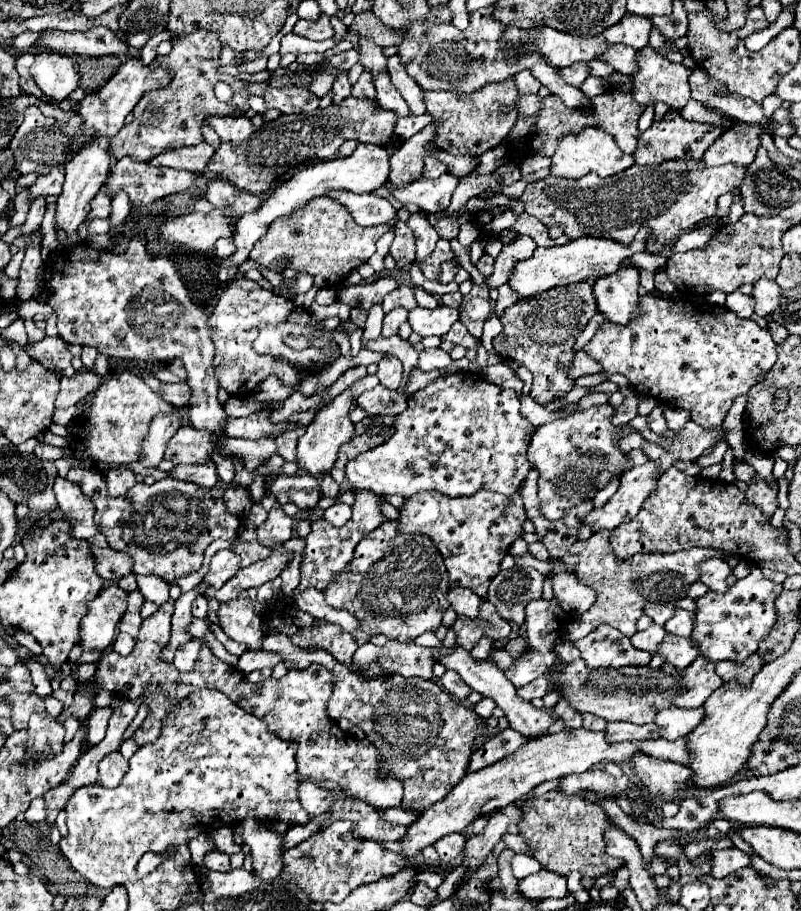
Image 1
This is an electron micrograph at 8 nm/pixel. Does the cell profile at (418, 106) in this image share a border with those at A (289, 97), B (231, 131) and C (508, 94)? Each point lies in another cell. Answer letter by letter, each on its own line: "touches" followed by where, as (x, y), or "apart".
A: apart
B: apart
C: touches (425, 103)

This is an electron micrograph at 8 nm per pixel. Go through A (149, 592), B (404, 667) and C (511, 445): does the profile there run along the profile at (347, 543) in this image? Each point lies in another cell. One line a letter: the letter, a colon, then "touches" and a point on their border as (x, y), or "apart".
A: apart
B: apart
C: touches (369, 491)

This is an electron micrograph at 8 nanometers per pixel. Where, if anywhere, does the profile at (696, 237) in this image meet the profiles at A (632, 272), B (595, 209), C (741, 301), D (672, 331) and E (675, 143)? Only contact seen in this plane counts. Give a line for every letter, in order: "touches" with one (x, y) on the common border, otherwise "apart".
A: apart
B: touches (685, 232)
C: apart
D: apart
E: apart

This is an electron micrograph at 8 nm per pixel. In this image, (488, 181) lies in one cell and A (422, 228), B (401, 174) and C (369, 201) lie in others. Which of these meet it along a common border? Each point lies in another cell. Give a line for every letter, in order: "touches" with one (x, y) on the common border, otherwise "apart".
A: touches (428, 220)
B: apart
C: apart

